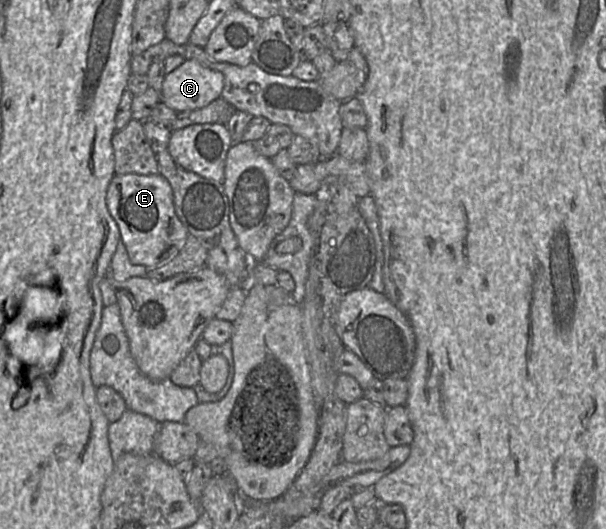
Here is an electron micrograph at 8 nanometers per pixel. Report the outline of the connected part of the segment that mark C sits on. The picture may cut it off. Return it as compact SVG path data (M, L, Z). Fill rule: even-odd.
M185 60L163 80L161 102L175 112L200 109L221 96L222 73Z

